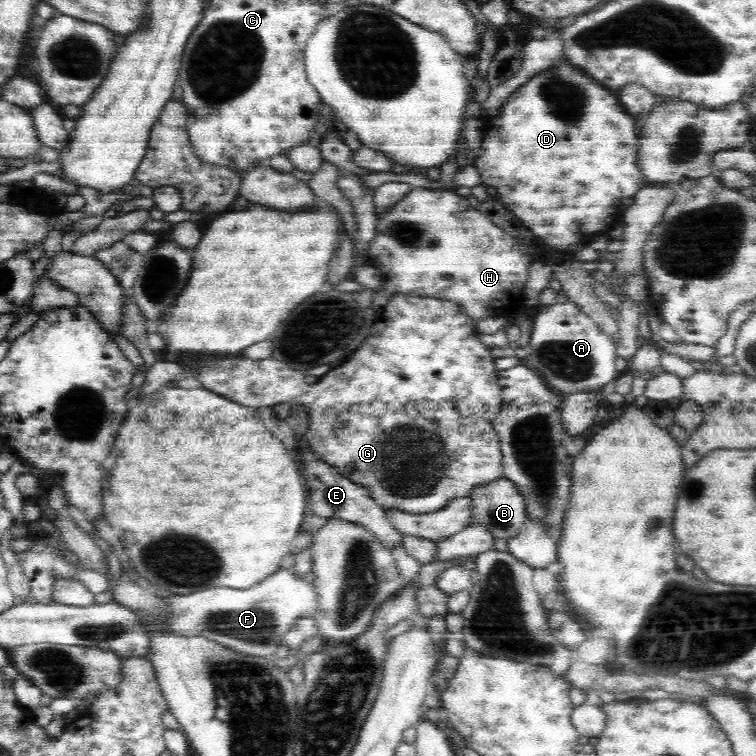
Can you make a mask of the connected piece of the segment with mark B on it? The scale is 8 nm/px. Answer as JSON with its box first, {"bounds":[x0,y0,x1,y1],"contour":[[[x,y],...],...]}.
{"bounds":[469,477,529,539],"contour":[[[506,477],[475,486],[469,494],[471,500],[471,524],[479,524],[490,530],[493,538],[511,539],[518,536],[525,528],[529,519],[525,513],[525,500],[521,497],[518,487]]]}

